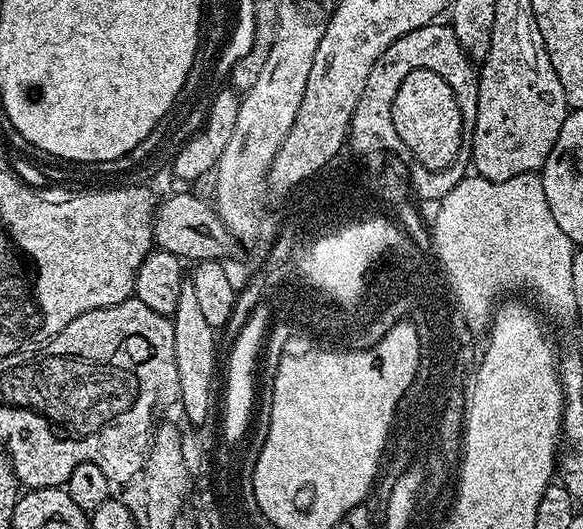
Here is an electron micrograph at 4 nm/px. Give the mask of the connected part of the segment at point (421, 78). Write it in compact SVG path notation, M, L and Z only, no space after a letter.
M420 68L403 78L392 103L396 133L413 160L425 169L449 168L462 144L462 112L454 90L433 70Z

